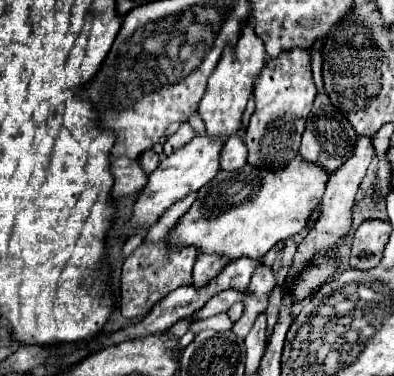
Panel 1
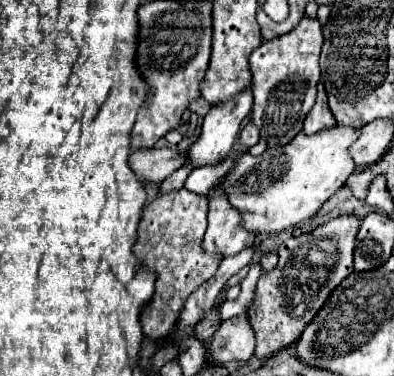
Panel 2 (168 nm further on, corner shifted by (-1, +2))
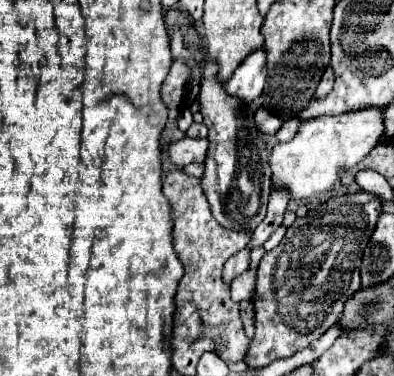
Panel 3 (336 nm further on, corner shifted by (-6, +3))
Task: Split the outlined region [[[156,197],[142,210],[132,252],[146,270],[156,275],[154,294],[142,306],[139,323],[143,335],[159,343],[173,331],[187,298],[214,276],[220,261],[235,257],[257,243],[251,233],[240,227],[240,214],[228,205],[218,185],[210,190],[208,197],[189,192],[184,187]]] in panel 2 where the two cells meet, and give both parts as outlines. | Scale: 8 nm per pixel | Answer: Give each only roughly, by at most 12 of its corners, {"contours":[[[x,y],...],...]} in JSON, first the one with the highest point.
{"contours":[[[218,185],[210,190],[202,250],[220,260],[257,244]],[[208,197],[142,210],[132,252],[156,275],[143,335],[159,343],[221,260],[202,250]]]}

